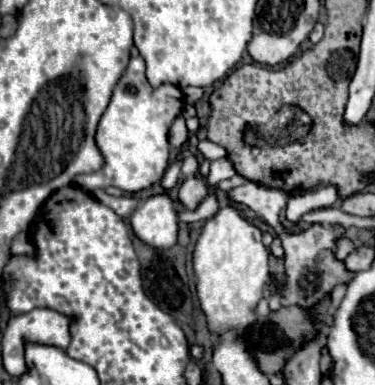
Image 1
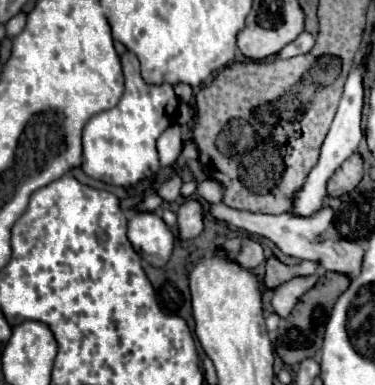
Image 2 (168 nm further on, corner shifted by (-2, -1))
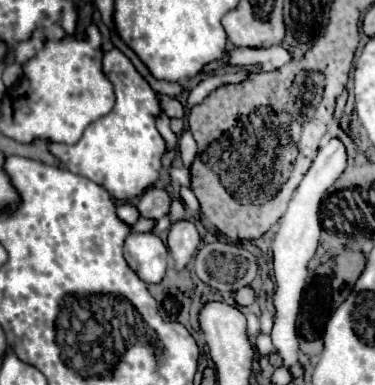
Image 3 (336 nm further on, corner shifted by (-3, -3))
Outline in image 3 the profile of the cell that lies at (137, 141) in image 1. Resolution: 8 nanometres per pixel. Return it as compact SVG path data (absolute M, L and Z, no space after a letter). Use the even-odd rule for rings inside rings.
M112 48L104 54L102 72L114 86L116 104L112 112L86 126L82 138L76 144L68 146L58 142L44 142L44 146L70 172L86 176L104 186L116 200L130 200L160 178L162 156L166 152L166 144L156 130L156 116L160 114L160 106L156 92L118 48Z

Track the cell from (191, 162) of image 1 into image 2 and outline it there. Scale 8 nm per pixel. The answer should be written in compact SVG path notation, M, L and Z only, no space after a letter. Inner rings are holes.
M177 174L177 176L173 176L173 178L169 178L161 188L159 188L159 196L163 196L163 200L167 200L167 202L179 202L179 198L181 198L181 186L183 186L183 180L181 180L181 176Z

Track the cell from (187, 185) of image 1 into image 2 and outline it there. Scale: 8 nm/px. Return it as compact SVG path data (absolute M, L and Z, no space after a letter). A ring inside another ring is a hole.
M187 198L177 210L179 234L181 234L183 240L191 240L191 238L199 236L201 230L203 230L203 212L205 212L205 208L197 200L195 200L195 204L193 204L191 198Z

